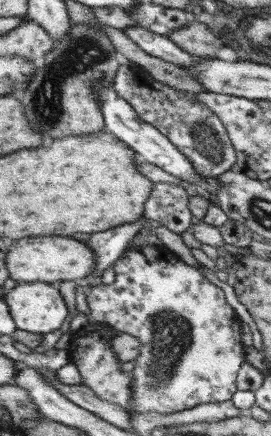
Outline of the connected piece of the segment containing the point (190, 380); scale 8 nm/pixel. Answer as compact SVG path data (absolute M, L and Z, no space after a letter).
M146 245L146 247L140 247L139 251L135 250L135 247L132 247L132 252L125 253L124 251L123 255L115 261L114 271L116 277L112 285L102 287L99 293L88 294L89 299L86 303L88 303L90 313L87 314L87 319L89 322L95 322L96 324L107 324L118 332L132 335L140 340L140 355L134 359L134 370L132 370L130 374L130 377L132 377L132 392L130 392L132 400L130 400L130 404L133 405L133 411L139 414L164 414L168 417L170 414L181 412L185 409L192 409L200 404L223 403L232 400L232 397L237 391L237 373L239 372L240 366L245 362L245 345L240 340L242 322L238 319L232 307L226 303L227 299L222 289L210 283L201 271L187 265L184 261L180 261L176 254L167 247L160 249L156 246Z

